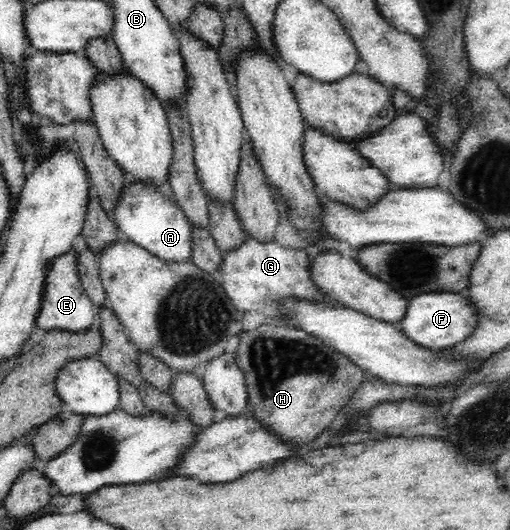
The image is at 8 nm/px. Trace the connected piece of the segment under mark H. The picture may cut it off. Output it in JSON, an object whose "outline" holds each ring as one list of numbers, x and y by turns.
{"outline":[[282,323,264,324,242,332,234,354,235,362,245,375,252,415,278,432,287,443,295,445,309,442,318,432,324,431,324,427,328,427,336,419,337,412,348,403,349,397,364,381,364,369,358,367,349,357,330,349,320,338]]}

